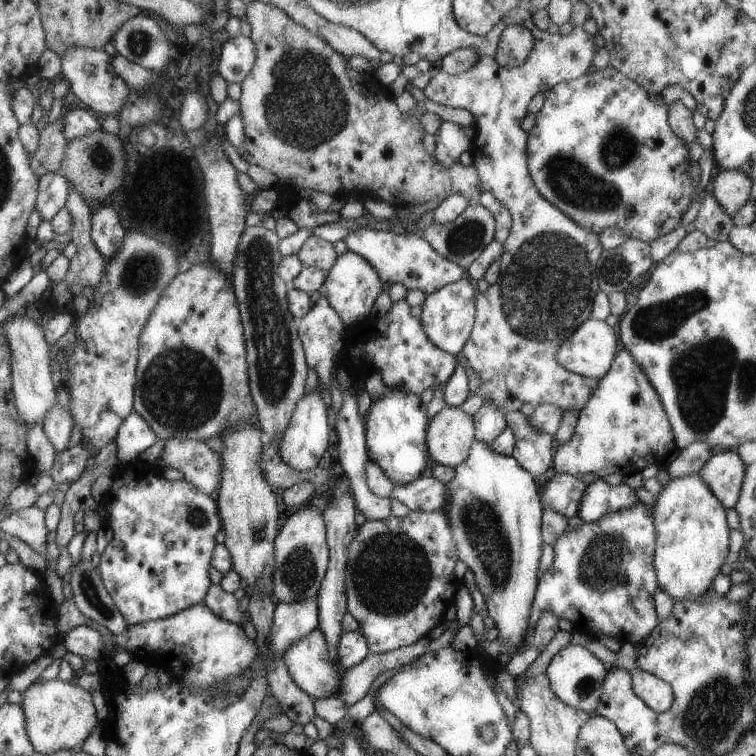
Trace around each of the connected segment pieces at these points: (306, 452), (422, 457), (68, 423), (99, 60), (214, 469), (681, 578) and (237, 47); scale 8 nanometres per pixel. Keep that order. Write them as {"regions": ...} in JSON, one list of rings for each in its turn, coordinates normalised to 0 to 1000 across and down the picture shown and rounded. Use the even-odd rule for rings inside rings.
{"regions":[[[[403,519],[389,537],[382,558],[368,587],[370,607],[392,623],[405,623],[417,618],[425,601],[435,587],[435,566],[433,566],[433,540],[422,524],[422,519]]],[[[512,512],[508,521],[492,530],[480,552],[485,606],[505,619],[522,642],[537,642],[554,632],[565,616],[562,537],[556,524],[536,512]]],[[[81,536],[70,537],[54,561],[60,577],[75,599],[90,593],[90,582],[97,574],[98,558],[93,545]]],[[[91,62],[79,77],[79,95],[91,107],[93,128],[99,130],[104,139],[112,140],[131,155],[152,153],[172,120],[168,110],[152,98],[146,74],[136,63]]],[[[221,581],[210,604],[221,619],[231,619],[241,632],[269,653],[282,653],[292,638],[290,602],[269,583]]],[[[922,626],[915,628],[909,628],[897,634],[886,634],[881,643],[876,644],[874,651],[869,656],[865,657],[864,661],[865,669],[865,697],[866,697],[866,710],[865,718],[865,753],[869,759],[870,769],[870,782],[878,783],[880,787],[886,790],[893,795],[898,792],[915,792],[919,790],[929,790],[930,786],[935,786],[938,783],[938,775],[940,775],[940,770],[943,770],[943,765],[948,762],[948,757],[951,757],[951,749],[956,746],[956,741],[959,741],[959,735],[962,735],[962,693],[959,693],[959,675],[956,675],[956,668],[950,663],[946,653],[943,653],[942,648],[927,635],[927,630]]],[[[316,46],[294,58],[286,91],[303,111],[317,110],[324,99],[329,98],[337,73],[335,54],[329,49]]]]}

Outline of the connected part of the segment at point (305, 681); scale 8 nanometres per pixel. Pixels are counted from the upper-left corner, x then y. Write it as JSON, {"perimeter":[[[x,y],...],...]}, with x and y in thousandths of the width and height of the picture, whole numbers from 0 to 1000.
{"perimeter":[[[421,831],[411,833],[398,847],[385,853],[382,860],[373,865],[373,869],[385,899],[414,926],[446,921],[448,905],[451,905],[451,886],[438,873],[431,844]]]}

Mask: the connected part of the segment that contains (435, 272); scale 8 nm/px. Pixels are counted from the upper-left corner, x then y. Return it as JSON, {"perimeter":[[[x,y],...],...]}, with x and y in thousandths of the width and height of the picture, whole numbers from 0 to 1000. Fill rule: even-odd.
{"perimeter":[[[472,302],[454,315],[462,332],[478,337],[499,358],[508,376],[528,374],[537,384],[552,381],[562,390],[583,382],[615,365],[615,357],[602,348],[586,341],[575,329],[552,308],[520,308],[511,306]]]}

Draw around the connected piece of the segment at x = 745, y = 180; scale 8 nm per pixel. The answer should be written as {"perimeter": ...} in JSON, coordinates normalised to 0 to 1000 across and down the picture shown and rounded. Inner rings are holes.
{"perimeter":[[[976,225],[944,228],[939,249],[944,263],[968,287],[988,266],[995,238]]]}

